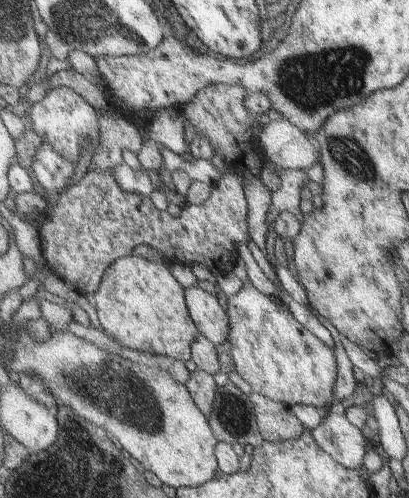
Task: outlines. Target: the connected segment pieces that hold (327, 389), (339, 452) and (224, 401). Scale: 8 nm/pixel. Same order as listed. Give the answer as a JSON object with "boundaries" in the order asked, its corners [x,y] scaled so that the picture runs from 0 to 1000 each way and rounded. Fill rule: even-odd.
{"boundaries":[[[[604,564],[584,586],[555,596],[555,620],[565,655],[557,687],[575,747],[609,771],[614,787],[707,817],[748,811],[797,819],[807,811],[824,743],[814,711],[785,683]]],[[[802,827],[758,869],[775,884],[775,892],[814,918],[814,924],[841,932],[844,940],[870,942],[885,936],[900,890],[885,867],[858,853],[841,831]]],[[[555,767],[548,775],[528,777],[518,821],[506,843],[511,843],[511,859],[516,859],[516,867],[521,867],[531,888],[543,884],[565,894],[579,888],[589,896],[604,892],[604,896],[621,898],[641,886],[609,795],[589,789],[565,767]]]]}

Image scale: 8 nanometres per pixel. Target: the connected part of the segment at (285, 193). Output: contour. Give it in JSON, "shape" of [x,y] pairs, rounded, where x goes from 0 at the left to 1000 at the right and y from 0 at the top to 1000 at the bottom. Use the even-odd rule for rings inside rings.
{"shape":[[[677,339],[677,353],[685,357],[685,373],[667,384],[667,418],[658,418],[658,442],[653,454],[672,444],[687,422],[711,426],[731,448],[743,444],[731,424],[731,384],[756,361],[743,343]]]}

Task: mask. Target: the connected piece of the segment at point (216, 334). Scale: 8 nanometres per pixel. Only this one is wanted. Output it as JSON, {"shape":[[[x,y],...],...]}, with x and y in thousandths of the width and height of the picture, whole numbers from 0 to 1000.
{"shape":[[[487,576],[457,578],[452,610],[484,671],[521,693],[555,683],[555,635],[521,590]]]}

